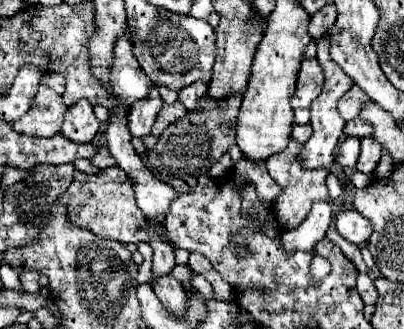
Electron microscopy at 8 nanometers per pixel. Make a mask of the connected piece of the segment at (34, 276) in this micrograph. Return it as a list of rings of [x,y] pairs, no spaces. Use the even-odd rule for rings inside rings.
[[[37,270],[24,272],[19,276],[20,282],[23,284],[23,288],[30,294],[40,295],[41,288],[38,283],[38,279],[41,273]]]

